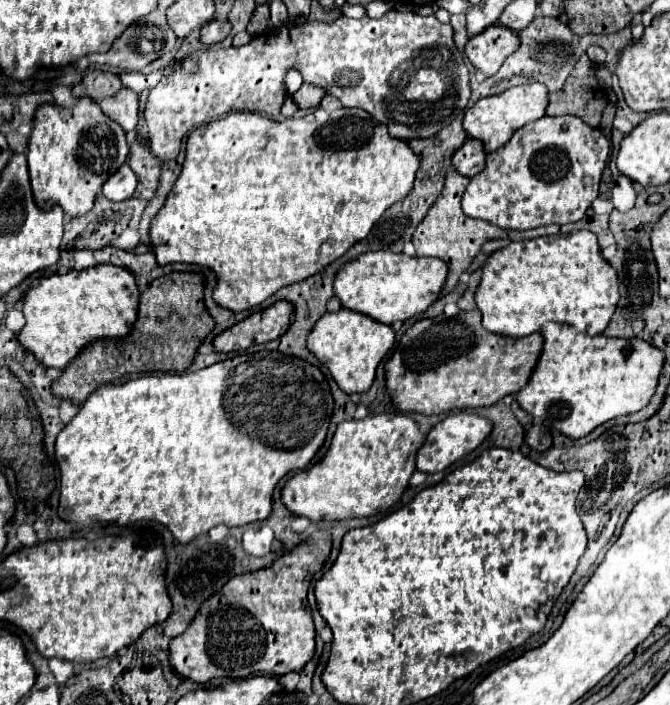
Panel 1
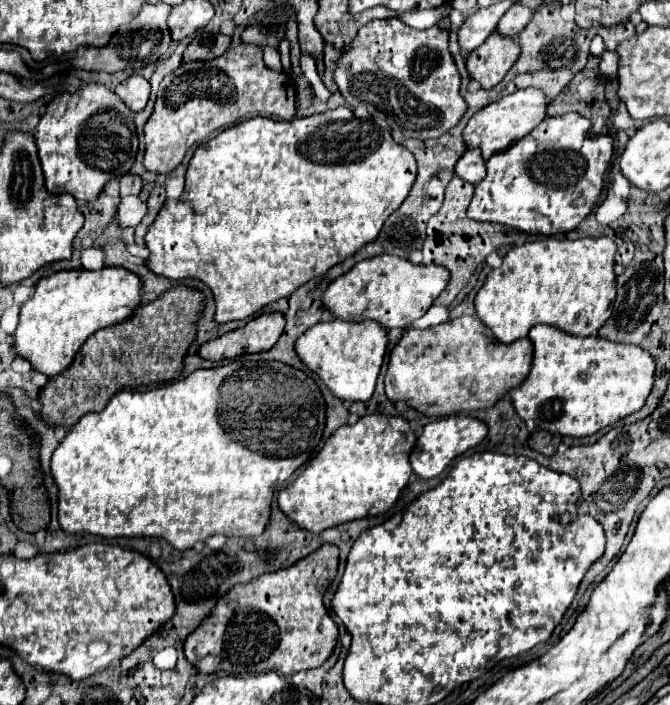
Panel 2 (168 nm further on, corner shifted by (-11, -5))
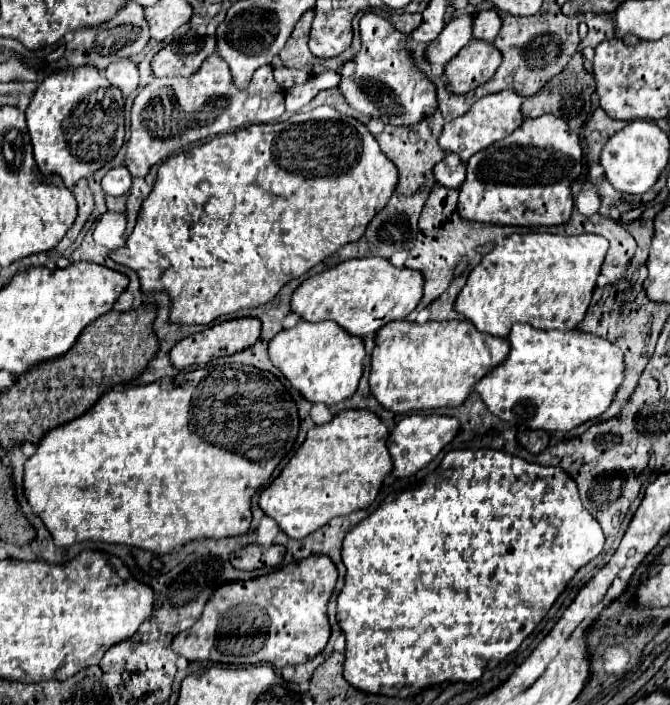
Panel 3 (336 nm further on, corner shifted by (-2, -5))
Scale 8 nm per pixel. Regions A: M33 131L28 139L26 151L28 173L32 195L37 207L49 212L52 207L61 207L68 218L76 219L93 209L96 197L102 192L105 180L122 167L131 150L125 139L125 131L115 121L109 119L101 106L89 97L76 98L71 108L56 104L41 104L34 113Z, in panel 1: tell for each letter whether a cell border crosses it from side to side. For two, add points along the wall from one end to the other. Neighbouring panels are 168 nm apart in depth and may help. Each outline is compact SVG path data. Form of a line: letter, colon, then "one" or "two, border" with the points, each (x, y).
A: one

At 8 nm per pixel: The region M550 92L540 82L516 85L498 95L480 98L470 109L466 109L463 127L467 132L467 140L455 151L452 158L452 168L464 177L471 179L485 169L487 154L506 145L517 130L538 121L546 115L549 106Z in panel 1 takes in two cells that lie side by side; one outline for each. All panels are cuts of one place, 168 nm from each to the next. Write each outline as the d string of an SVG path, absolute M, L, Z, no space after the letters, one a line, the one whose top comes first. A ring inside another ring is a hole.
M531 82L524 85L516 85L506 89L498 95L480 98L470 109L466 109L463 118L463 127L467 132L468 138L479 139L483 142L486 153L497 151L506 145L517 130L538 121L546 115L549 106L550 92L546 86L540 82Z
M467 138L465 143L462 143L462 147L455 151L452 168L471 179L485 169L487 154L483 142L480 142L479 139Z

